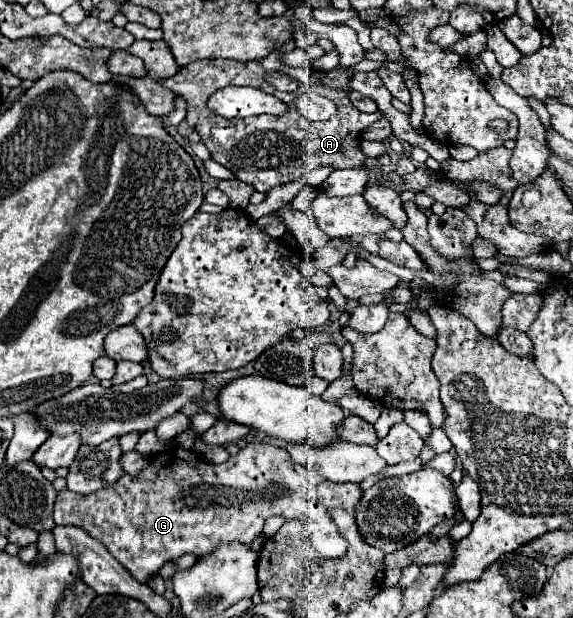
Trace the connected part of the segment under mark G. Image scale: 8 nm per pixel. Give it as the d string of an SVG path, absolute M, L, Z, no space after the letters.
M249 443L221 465L203 461L197 455L191 455L189 459L191 461L179 457L177 461L175 453L159 453L149 459L149 467L139 471L139 475L131 477L125 473L103 491L95 491L91 495L75 495L69 489L59 491L53 519L57 525L77 525L91 531L91 535L99 539L107 551L141 583L149 583L149 577L157 575L165 563L177 561L187 553L207 557L223 543L243 543L251 547L255 537L263 531L265 521L275 515L285 517L287 521L305 521L307 537L323 559L341 559L347 555L349 543L339 533L329 509L345 509L353 513L363 497L359 483L331 483L317 471L311 471L311 467L295 467L291 459L287 459L287 451L269 443Z

